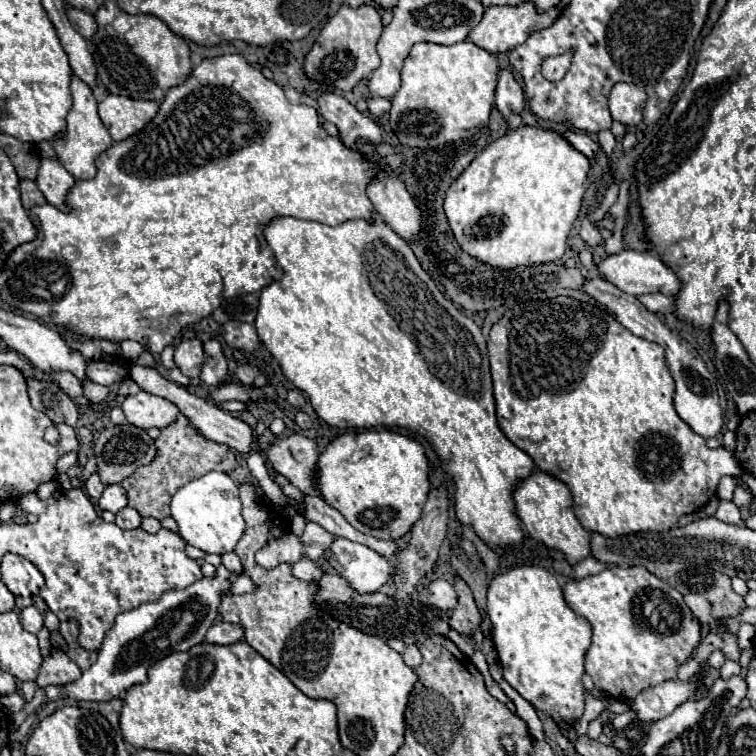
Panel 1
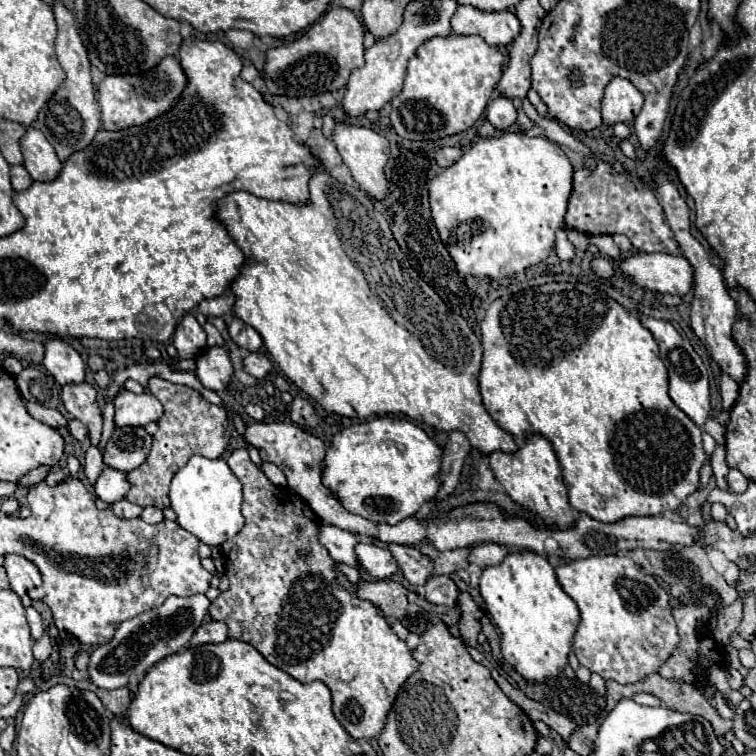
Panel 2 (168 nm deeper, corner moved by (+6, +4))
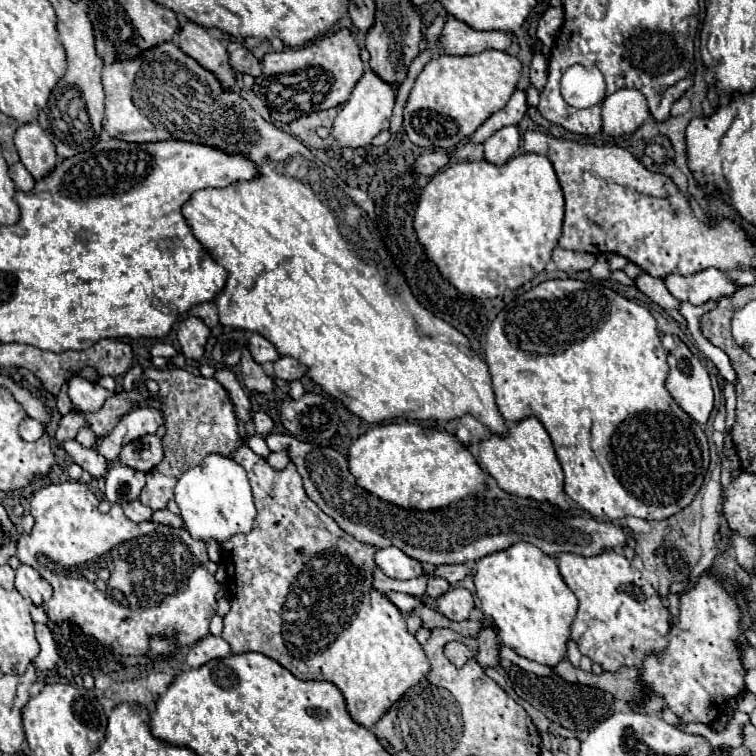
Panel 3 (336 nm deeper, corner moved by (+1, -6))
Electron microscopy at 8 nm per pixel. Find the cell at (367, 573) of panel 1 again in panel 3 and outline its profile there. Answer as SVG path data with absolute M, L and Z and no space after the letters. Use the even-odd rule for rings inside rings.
M398 547L378 549L376 565L392 579L414 579L424 573L424 565L420 561L404 555Z

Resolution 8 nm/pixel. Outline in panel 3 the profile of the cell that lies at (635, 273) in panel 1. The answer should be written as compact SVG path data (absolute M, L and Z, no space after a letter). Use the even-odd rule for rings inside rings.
M716 267L704 269L688 277L668 275L664 283L676 299L684 303L692 303L692 305L704 305L706 301L718 301L722 297L732 297L740 289L740 285L736 285L734 279L728 279L724 271Z

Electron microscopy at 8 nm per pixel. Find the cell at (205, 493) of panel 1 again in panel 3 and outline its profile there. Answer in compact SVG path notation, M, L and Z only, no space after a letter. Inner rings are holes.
M212 453L200 465L188 469L174 489L174 499L180 507L180 517L194 539L216 539L222 543L236 533L248 533L256 519L256 507L244 467L234 459Z

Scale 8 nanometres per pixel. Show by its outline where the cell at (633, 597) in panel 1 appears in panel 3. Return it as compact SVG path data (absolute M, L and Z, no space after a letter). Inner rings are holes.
M608 549L594 557L558 553L556 559L566 585L580 603L570 637L578 643L582 655L600 663L604 671L616 671L622 665L640 667L646 655L662 651L668 645L670 613L654 587L624 555Z

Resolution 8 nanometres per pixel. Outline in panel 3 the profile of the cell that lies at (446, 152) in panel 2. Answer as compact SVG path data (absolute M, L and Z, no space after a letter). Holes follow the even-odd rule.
M432 151L428 155L420 155L416 161L414 161L414 171L420 173L420 175L428 175L432 177L434 173L438 173L440 169L444 169L448 165L448 155L446 153L438 153L438 151Z

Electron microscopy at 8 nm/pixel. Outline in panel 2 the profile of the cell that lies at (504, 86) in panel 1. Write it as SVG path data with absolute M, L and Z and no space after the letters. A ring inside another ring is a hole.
M495 93L495 97L487 105L487 119L495 129L507 129L517 121L517 109L509 97Z

